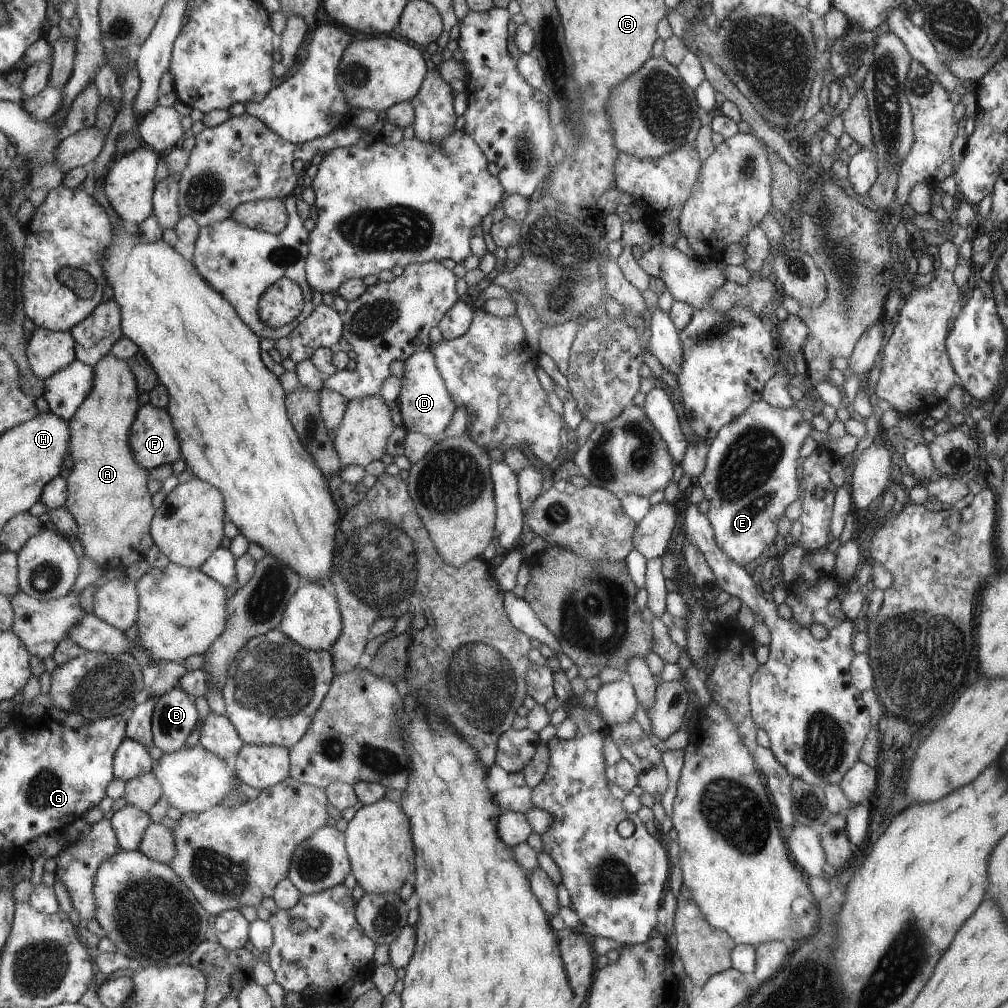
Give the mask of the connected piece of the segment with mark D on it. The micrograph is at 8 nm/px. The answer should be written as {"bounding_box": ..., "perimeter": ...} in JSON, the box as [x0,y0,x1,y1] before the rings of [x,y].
{"bounding_box":[396,350,456,437],"perimeter":[[[430,350],[419,351],[404,361],[402,390],[396,400],[407,430],[428,437],[442,437],[443,430],[451,430],[451,422],[455,422],[456,406],[435,363],[436,360]]]}

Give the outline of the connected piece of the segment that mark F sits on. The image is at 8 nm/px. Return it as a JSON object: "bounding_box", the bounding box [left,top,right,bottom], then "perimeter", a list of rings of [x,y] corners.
{"bounding_box":[130,402,183,471],"perimeter":[[[151,402],[138,410],[138,417],[135,419],[130,434],[130,447],[135,462],[148,471],[183,459],[182,442],[179,431],[175,428],[174,418],[168,409],[156,407]]]}

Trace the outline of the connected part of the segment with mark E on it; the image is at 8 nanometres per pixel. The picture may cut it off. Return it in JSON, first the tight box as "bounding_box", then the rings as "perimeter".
{"bounding_box":[696,399,829,567],"perimeter":[[[763,399],[754,402],[733,421],[723,425],[715,437],[707,443],[706,459],[703,470],[696,478],[697,486],[704,492],[708,502],[706,517],[713,529],[715,544],[735,564],[743,567],[751,560],[764,552],[763,548],[773,544],[777,534],[777,520],[783,516],[785,508],[797,500],[795,492],[795,470],[797,470],[797,450],[803,444],[803,438],[809,430],[814,429],[824,434],[829,427],[829,422],[822,414],[813,414],[811,420],[803,420],[801,412],[795,404],[782,409],[772,407]]]}

